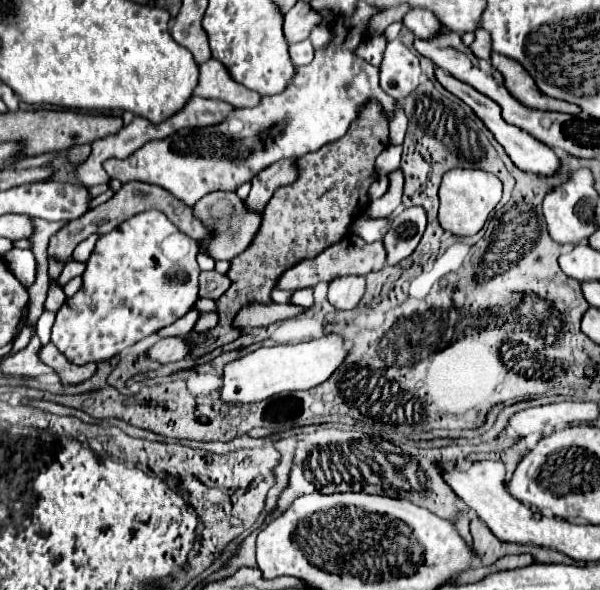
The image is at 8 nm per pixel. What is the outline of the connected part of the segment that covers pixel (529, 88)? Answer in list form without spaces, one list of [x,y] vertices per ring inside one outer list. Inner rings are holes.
[[[491,52],[491,64],[493,64],[493,68],[497,68],[503,74],[509,94],[515,100],[519,100],[521,104],[525,104],[527,108],[563,112],[563,114],[579,114],[581,112],[581,108],[577,104],[569,104],[565,100],[557,100],[557,98],[541,94],[539,88],[533,84],[533,78],[525,72],[525,68],[521,64],[517,64],[517,60],[511,60],[497,52]]]

